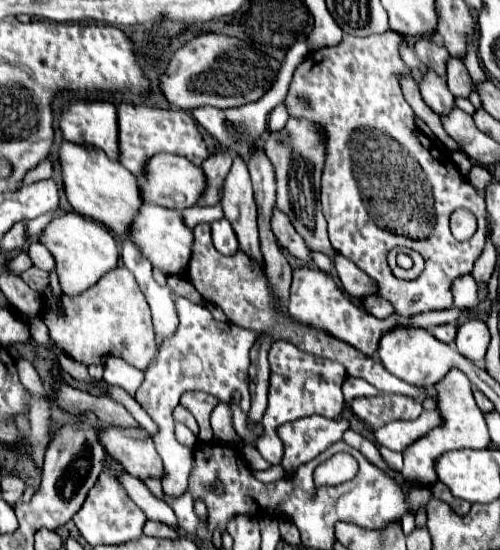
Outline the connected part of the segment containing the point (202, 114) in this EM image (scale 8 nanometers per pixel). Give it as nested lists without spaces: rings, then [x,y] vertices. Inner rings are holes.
[[[306,38],[303,39],[303,41],[294,43],[293,47],[290,47],[289,51],[287,51],[287,55],[281,64],[273,85],[271,85],[271,89],[269,89],[259,101],[247,103],[247,105],[241,105],[241,107],[233,107],[233,109],[199,107],[197,111],[191,111],[191,115],[195,117],[195,121],[197,121],[213,139],[215,139],[219,145],[223,145],[233,157],[241,157],[241,159],[249,161],[249,157],[251,157],[251,153],[253,153],[253,149],[255,149],[255,145],[261,141],[261,135],[265,133],[265,119],[267,119],[267,113],[269,113],[273,107],[277,107],[279,103],[283,103],[283,99],[287,97],[287,89],[289,89],[294,71],[309,53]]]

